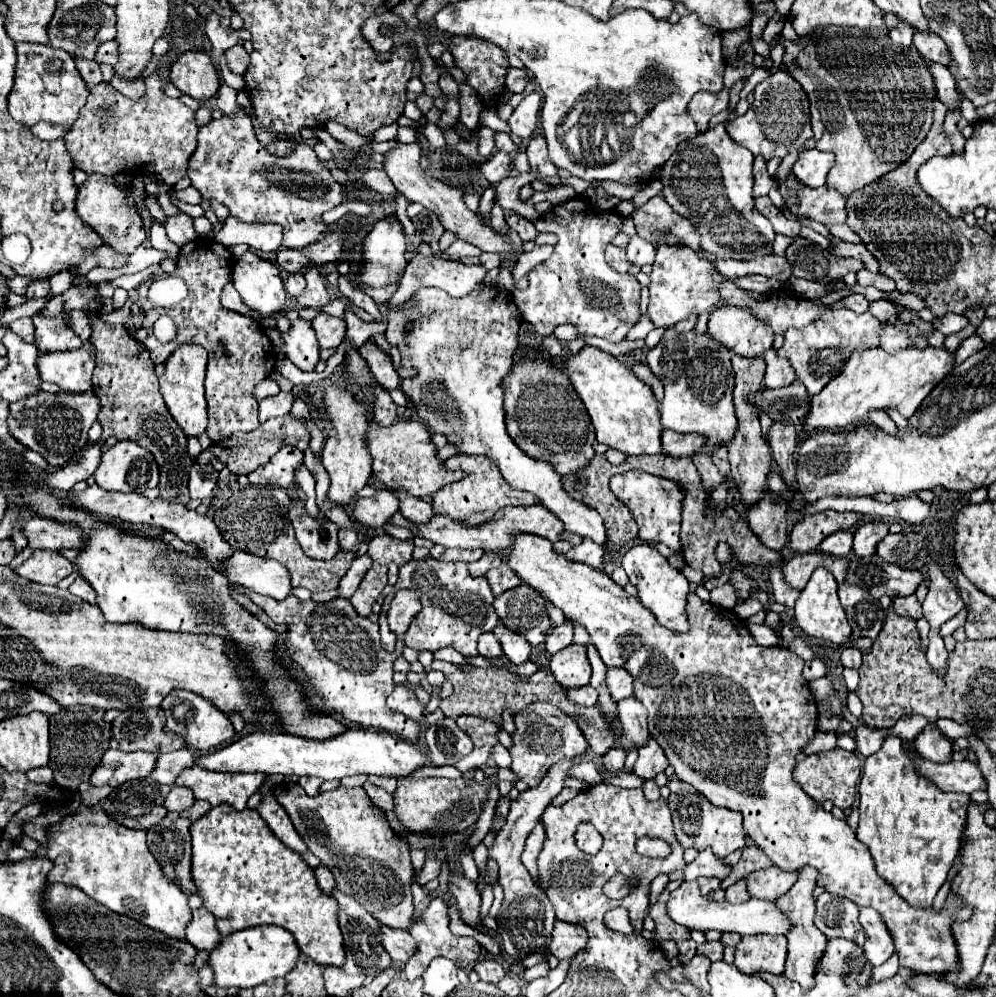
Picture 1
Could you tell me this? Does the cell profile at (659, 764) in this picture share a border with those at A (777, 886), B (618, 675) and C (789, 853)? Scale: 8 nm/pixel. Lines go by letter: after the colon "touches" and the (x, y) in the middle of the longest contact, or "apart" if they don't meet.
A: apart
B: apart
C: touches (661, 748)

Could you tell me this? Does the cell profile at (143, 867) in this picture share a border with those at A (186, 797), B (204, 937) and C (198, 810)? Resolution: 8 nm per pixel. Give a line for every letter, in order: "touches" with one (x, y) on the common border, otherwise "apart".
A: apart
B: touches (187, 924)
C: apart

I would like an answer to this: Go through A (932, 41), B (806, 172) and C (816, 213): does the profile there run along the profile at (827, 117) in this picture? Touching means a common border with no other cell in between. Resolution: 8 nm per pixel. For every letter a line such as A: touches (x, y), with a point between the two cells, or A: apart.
A: touches (920, 53)
B: touches (832, 165)
C: touches (836, 190)

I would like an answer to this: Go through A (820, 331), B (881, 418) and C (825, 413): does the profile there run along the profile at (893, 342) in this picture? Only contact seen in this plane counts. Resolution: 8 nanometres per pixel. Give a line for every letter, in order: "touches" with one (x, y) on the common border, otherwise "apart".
A: touches (879, 335)
B: apart
C: touches (902, 348)

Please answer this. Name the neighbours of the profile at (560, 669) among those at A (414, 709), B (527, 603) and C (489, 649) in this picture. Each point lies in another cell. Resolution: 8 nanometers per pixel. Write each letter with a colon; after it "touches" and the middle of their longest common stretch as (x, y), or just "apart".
A: apart
B: apart
C: apart

